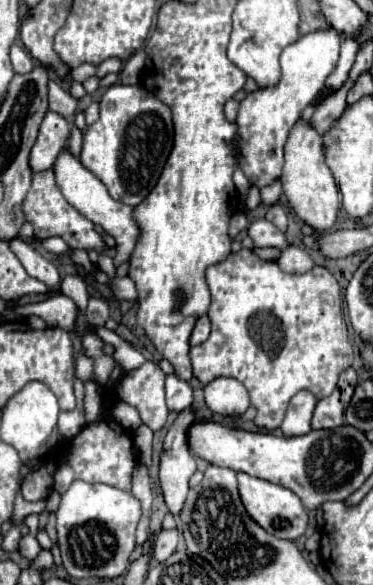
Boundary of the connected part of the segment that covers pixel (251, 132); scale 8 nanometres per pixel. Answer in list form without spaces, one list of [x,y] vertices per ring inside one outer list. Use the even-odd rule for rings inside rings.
[[[337,28],[315,30],[315,32],[309,32],[309,34],[299,36],[299,40],[297,40],[295,44],[287,46],[287,48],[281,52],[281,70],[283,70],[283,78],[281,78],[281,82],[279,82],[277,86],[265,88],[265,90],[261,90],[261,92],[251,92],[251,94],[247,94],[247,96],[245,96],[245,100],[239,104],[239,114],[237,114],[237,142],[239,142],[239,146],[241,146],[241,162],[239,162],[239,166],[241,166],[241,170],[245,172],[245,176],[247,176],[247,172],[249,172],[249,182],[251,182],[251,184],[255,184],[257,188],[267,186],[267,184],[271,184],[273,180],[277,180],[277,178],[281,176],[281,168],[283,168],[283,146],[285,146],[285,142],[287,142],[287,136],[289,136],[289,132],[291,132],[293,124],[299,120],[299,116],[301,116],[303,108],[305,108],[307,104],[311,104],[311,102],[313,102],[313,98],[315,98],[315,96],[319,94],[319,90],[323,88],[325,78],[327,78],[327,76],[335,70],[335,64],[337,64],[337,60],[339,60],[339,46],[341,46],[341,32],[339,32]]]

